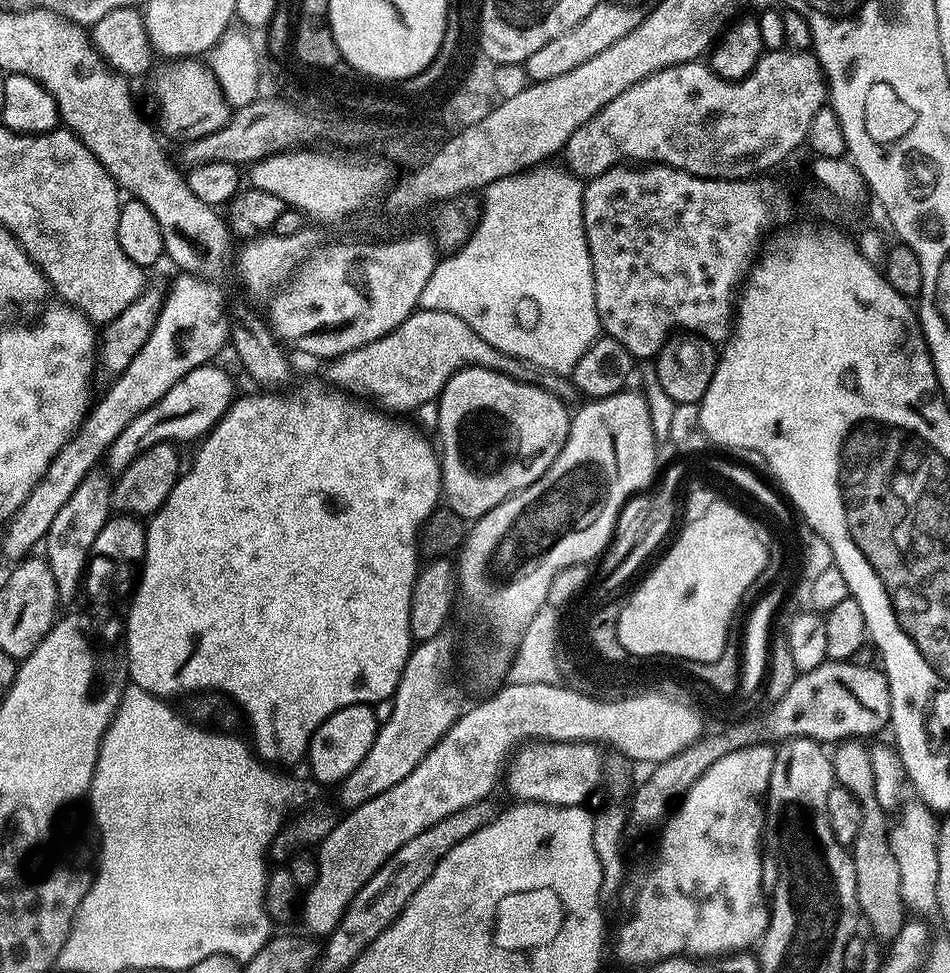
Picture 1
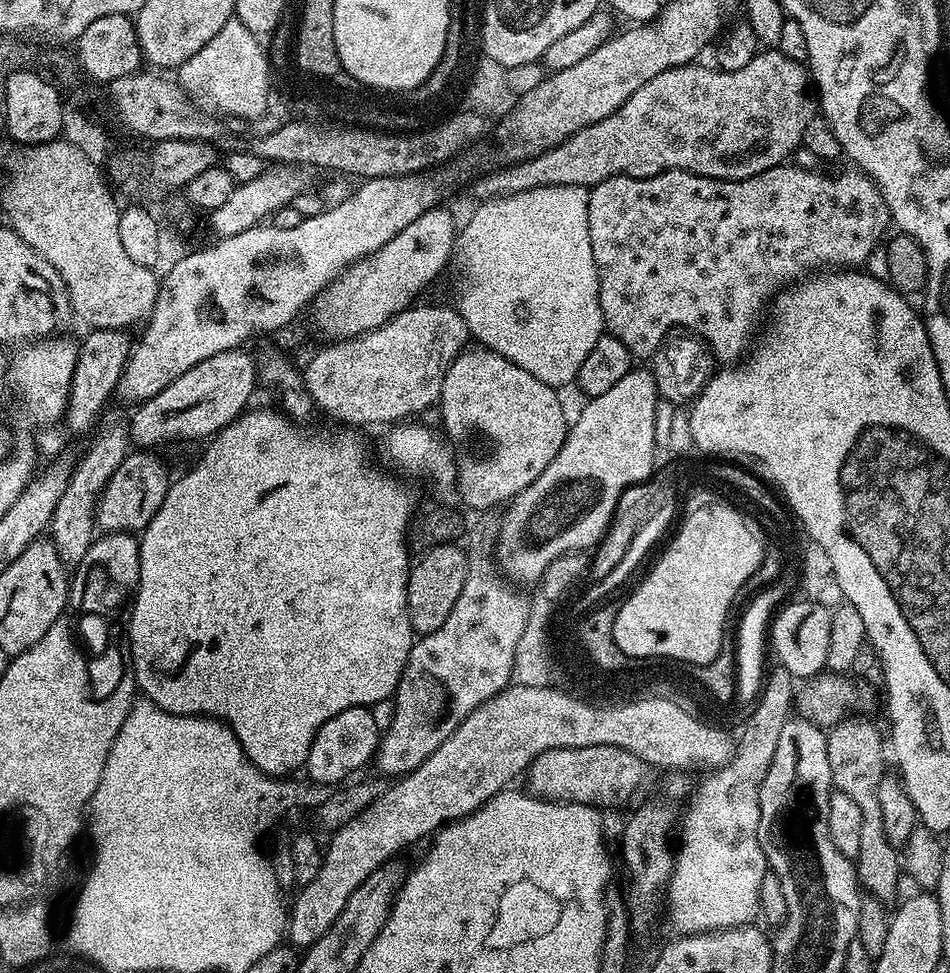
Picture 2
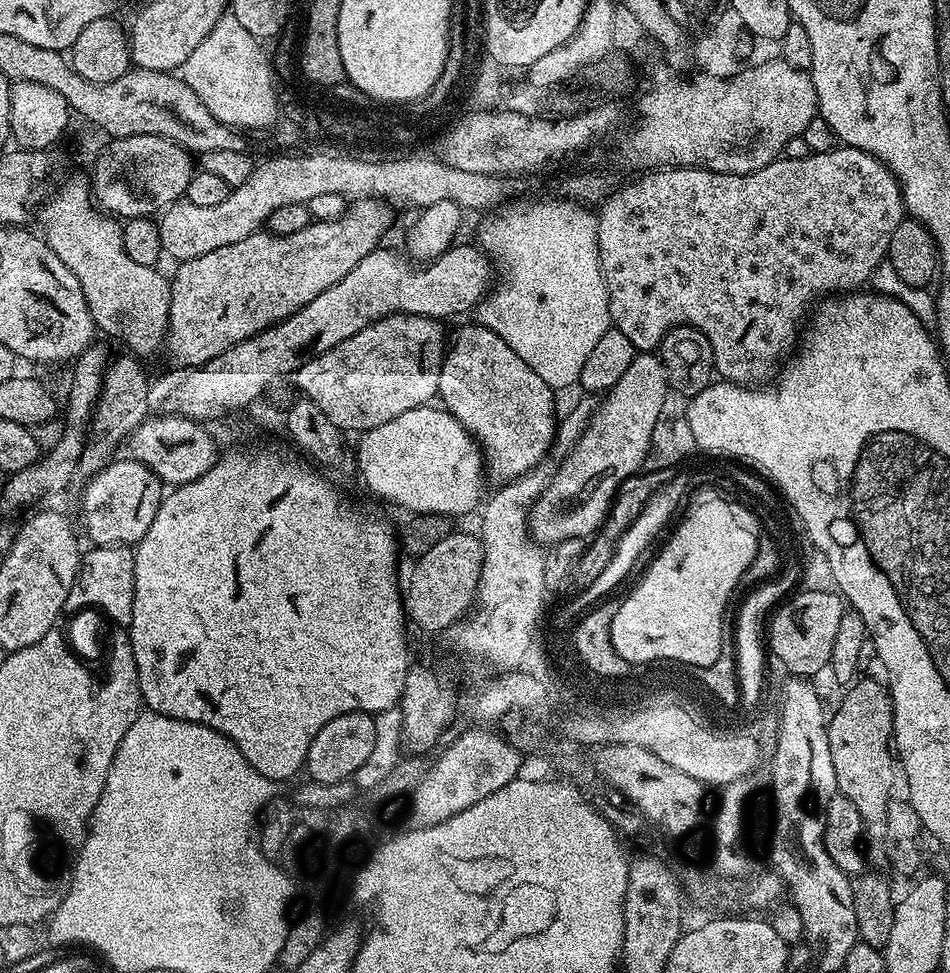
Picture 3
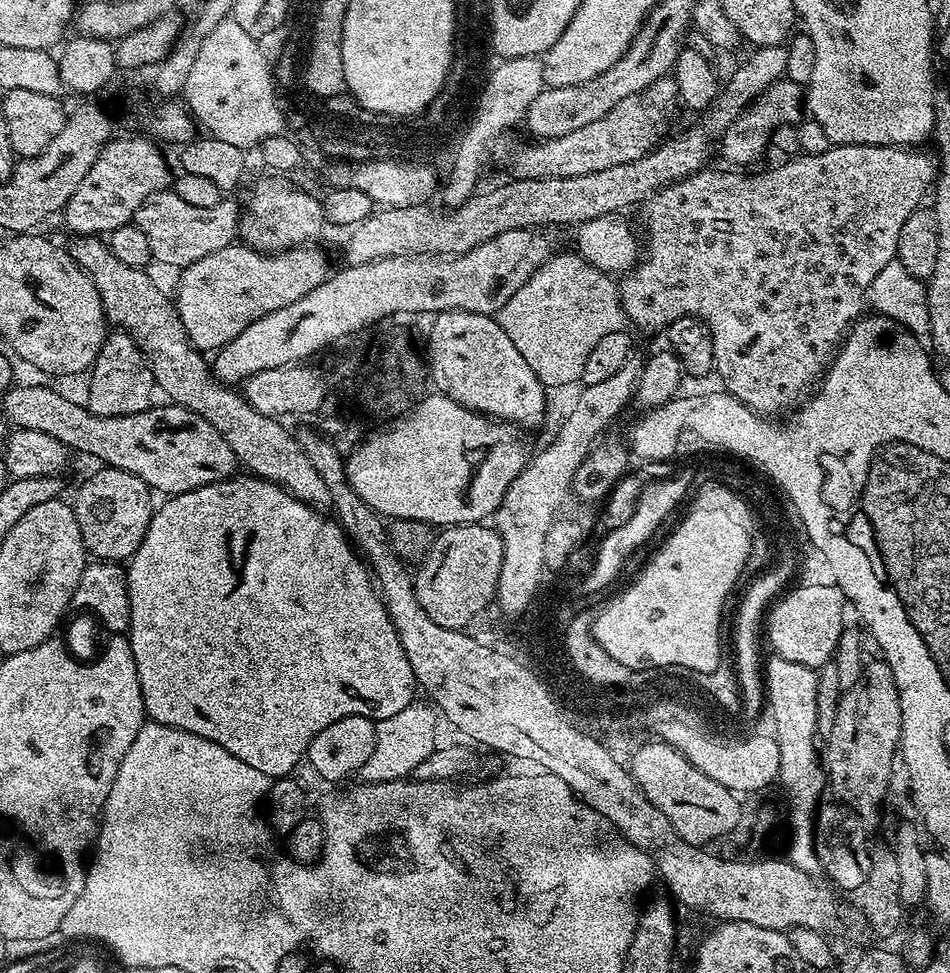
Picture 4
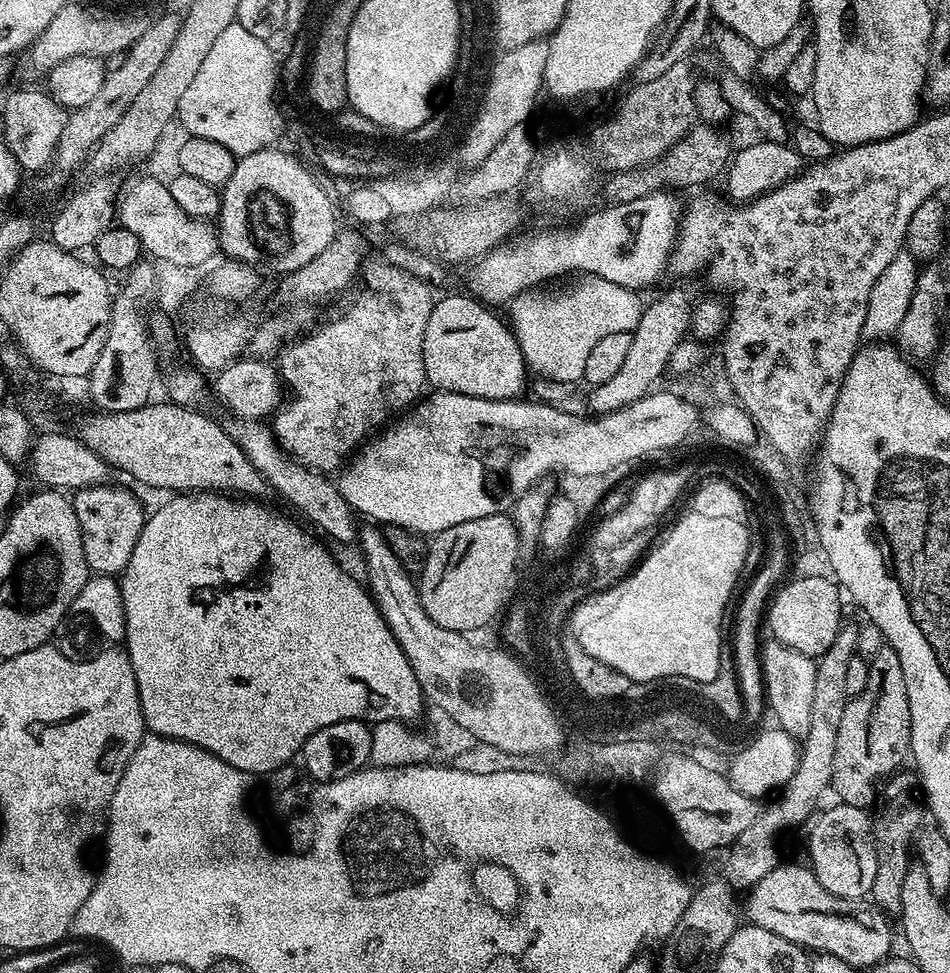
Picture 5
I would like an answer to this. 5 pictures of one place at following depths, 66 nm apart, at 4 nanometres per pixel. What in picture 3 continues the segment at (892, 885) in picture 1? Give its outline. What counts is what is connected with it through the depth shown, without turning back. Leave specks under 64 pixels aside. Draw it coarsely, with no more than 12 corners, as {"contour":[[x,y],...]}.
{"contour":[[855,681],[827,721],[836,789],[883,843],[896,771],[891,693]]}

